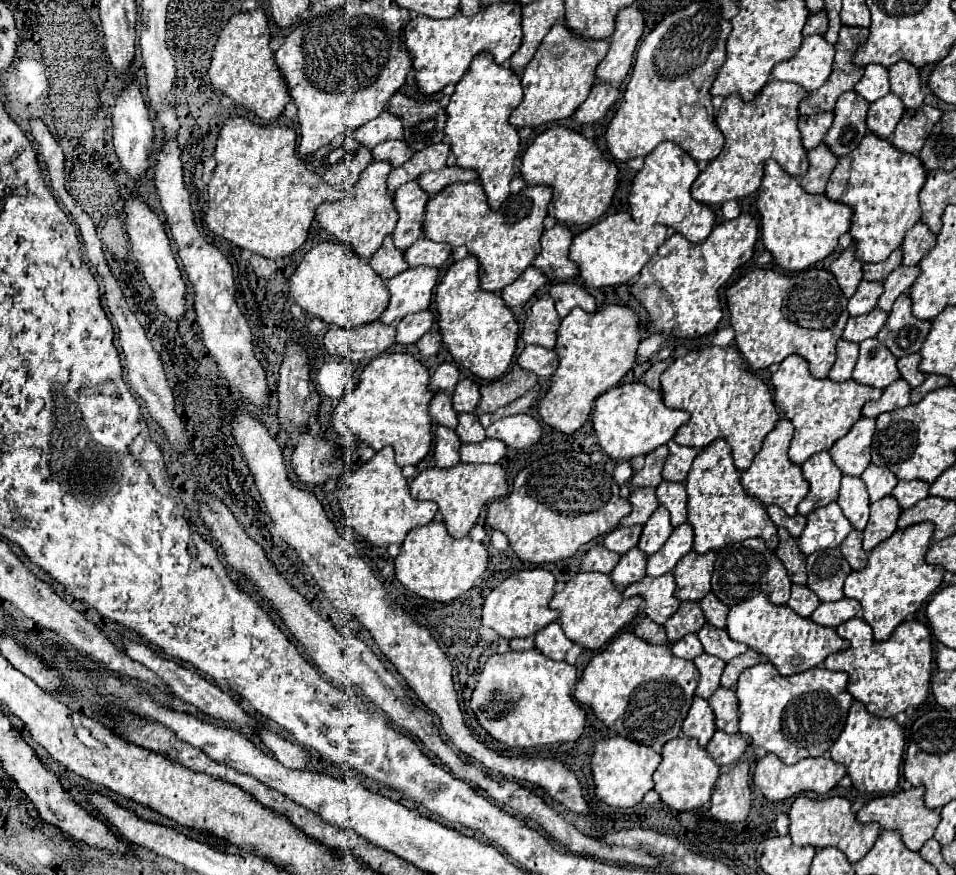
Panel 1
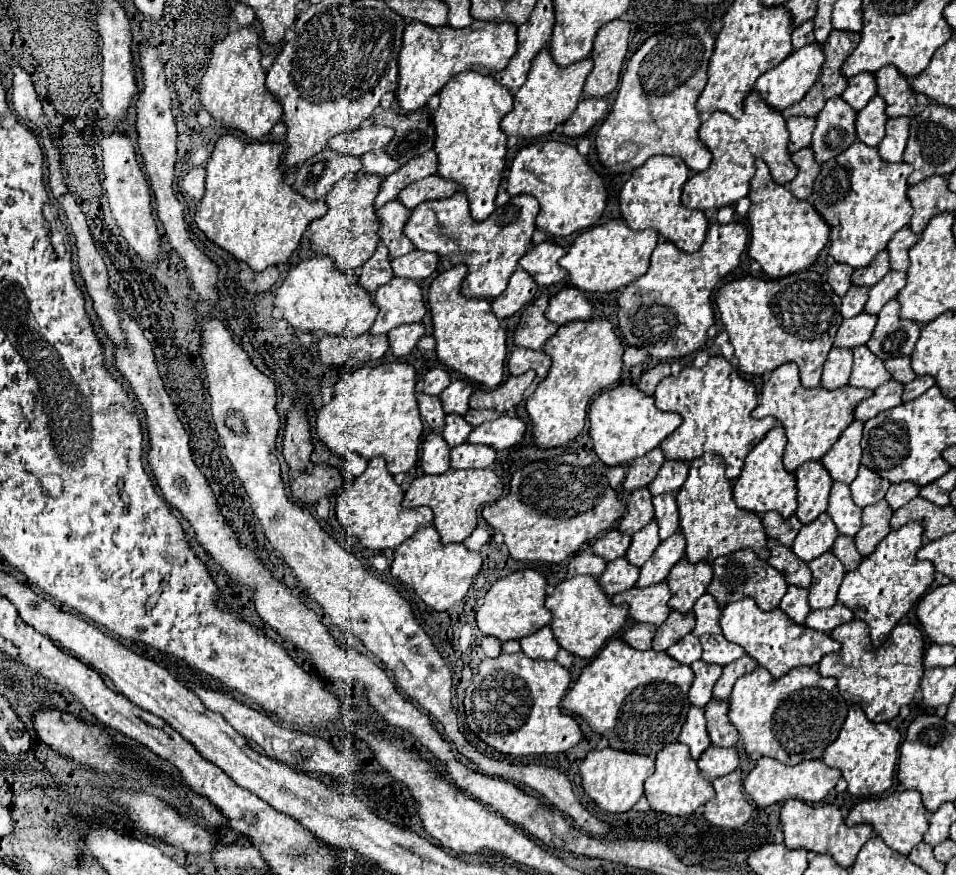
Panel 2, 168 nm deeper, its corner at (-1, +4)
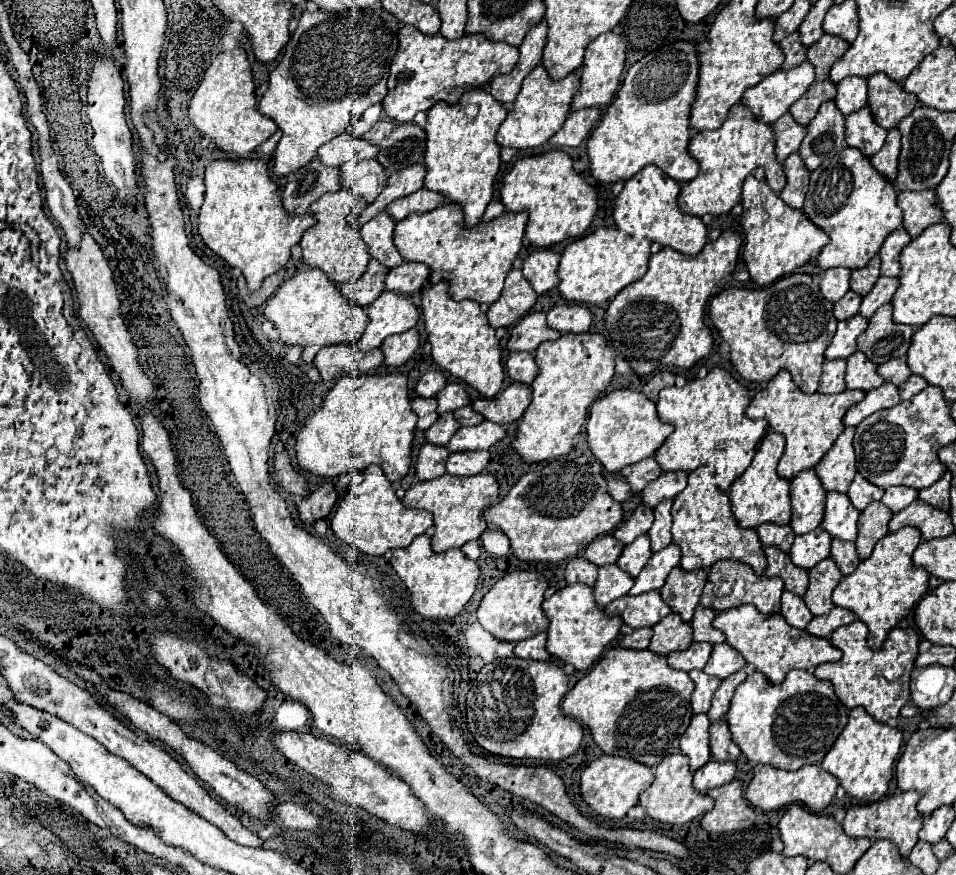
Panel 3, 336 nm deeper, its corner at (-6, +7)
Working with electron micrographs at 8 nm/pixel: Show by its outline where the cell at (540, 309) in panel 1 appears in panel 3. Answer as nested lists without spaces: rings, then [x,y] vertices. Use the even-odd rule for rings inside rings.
[[[531,312],[527,316],[523,316],[513,328],[511,328],[511,336],[507,342],[507,350],[509,352],[535,352],[537,346],[545,340],[557,340],[561,334],[553,328],[547,326],[545,322],[545,314],[543,312]]]

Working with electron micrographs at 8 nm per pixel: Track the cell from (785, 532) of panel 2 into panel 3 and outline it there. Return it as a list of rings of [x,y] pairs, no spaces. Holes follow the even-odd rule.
[[[761,524],[757,528],[757,534],[763,546],[777,546],[783,552],[789,552],[795,538],[789,526],[777,526],[777,524]]]

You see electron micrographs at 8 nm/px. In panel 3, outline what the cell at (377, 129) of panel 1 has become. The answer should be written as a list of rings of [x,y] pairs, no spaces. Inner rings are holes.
[[[341,134],[333,138],[331,142],[323,144],[317,152],[317,158],[321,164],[331,168],[341,168],[347,162],[359,162],[359,160],[371,160],[379,152],[377,146],[373,146],[367,140],[357,140],[351,134]]]

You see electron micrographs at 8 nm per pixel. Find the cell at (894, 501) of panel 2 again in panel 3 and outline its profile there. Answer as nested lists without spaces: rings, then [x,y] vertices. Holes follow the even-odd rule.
[[[893,486],[887,488],[881,502],[891,508],[891,512],[901,512],[903,508],[907,508],[913,500],[917,498],[917,490],[915,488],[907,488],[907,486]]]

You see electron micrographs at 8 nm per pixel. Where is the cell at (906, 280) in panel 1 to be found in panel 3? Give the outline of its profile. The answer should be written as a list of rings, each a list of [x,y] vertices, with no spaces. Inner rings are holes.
[[[881,276],[881,278],[875,282],[875,286],[871,288],[871,292],[863,296],[863,302],[861,302],[861,306],[859,306],[859,314],[861,314],[863,318],[869,318],[879,306],[891,302],[891,298],[893,298],[897,286],[899,286],[899,280],[897,280],[897,278]]]

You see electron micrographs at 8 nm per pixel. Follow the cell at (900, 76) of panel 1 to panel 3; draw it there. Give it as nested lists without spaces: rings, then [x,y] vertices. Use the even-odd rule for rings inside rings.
[[[883,72],[867,78],[867,106],[881,128],[895,128],[897,122],[913,112],[919,104],[915,94],[907,94],[901,84],[887,78]]]

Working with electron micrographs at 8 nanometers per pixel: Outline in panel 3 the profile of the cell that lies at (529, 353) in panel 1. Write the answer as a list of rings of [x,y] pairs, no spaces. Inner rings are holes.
[[[513,352],[513,354],[509,354],[505,366],[507,366],[507,374],[511,376],[511,380],[517,380],[517,382],[531,384],[531,380],[537,374],[535,358],[529,352]]]

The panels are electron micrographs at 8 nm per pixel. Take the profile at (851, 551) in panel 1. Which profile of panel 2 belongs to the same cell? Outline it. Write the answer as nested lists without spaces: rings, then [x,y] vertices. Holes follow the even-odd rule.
[[[840,535],[832,547],[832,553],[844,563],[846,571],[852,571],[862,563],[862,555],[858,553],[858,549],[854,545],[854,537]]]

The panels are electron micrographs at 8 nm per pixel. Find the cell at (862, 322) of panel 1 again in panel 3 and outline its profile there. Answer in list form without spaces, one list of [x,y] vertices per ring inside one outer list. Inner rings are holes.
[[[855,314],[847,320],[841,320],[837,324],[837,332],[829,344],[829,348],[825,350],[825,358],[827,360],[835,360],[835,358],[849,358],[855,350],[857,350],[857,336],[867,328],[867,318]]]

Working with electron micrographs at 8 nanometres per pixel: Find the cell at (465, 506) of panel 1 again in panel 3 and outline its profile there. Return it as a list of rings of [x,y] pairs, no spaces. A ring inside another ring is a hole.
[[[443,474],[435,480],[417,482],[403,496],[403,506],[411,510],[429,510],[435,520],[435,534],[431,548],[433,552],[445,552],[449,548],[461,548],[463,544],[477,540],[485,532],[483,510],[495,504],[499,498],[499,484],[491,474],[475,474],[475,476],[451,476]]]

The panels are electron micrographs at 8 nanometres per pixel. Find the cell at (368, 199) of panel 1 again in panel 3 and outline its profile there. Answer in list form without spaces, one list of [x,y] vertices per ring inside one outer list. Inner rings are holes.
[[[341,188],[333,194],[323,194],[309,208],[309,214],[313,214],[317,218],[317,224],[313,228],[309,228],[299,242],[299,246],[303,248],[301,260],[307,262],[307,266],[311,266],[311,268],[323,270],[325,276],[329,276],[329,280],[335,282],[337,286],[349,282],[351,278],[359,278],[367,268],[367,262],[369,262],[367,244],[363,244],[361,238],[351,236],[351,232],[355,232],[355,228],[351,226],[351,214],[355,218],[365,206],[367,206],[365,200],[357,198],[349,190]]]

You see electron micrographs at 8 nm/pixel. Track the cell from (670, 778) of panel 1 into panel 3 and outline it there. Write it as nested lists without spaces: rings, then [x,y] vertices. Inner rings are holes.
[[[673,754],[667,756],[659,766],[655,766],[655,780],[653,784],[639,794],[639,804],[645,808],[649,818],[665,824],[687,824],[703,814],[707,814],[713,808],[713,800],[705,794],[699,794],[693,790],[693,774],[689,772],[689,760],[685,754]]]

